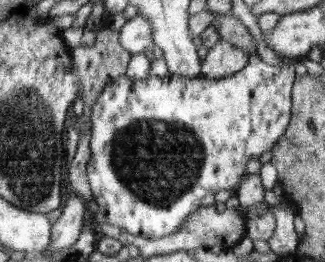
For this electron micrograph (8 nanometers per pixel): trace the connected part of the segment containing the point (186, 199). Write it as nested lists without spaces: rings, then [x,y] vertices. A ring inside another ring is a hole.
[[[256,53],[248,57],[244,69],[222,79],[206,77],[114,77],[98,101],[90,107],[90,159],[86,175],[98,209],[92,213],[94,225],[114,225],[132,235],[158,239],[176,233],[188,215],[200,207],[204,195],[218,191],[234,193],[244,179],[244,165],[250,157],[270,153],[290,125],[290,91],[294,87],[294,63],[270,67]]]

